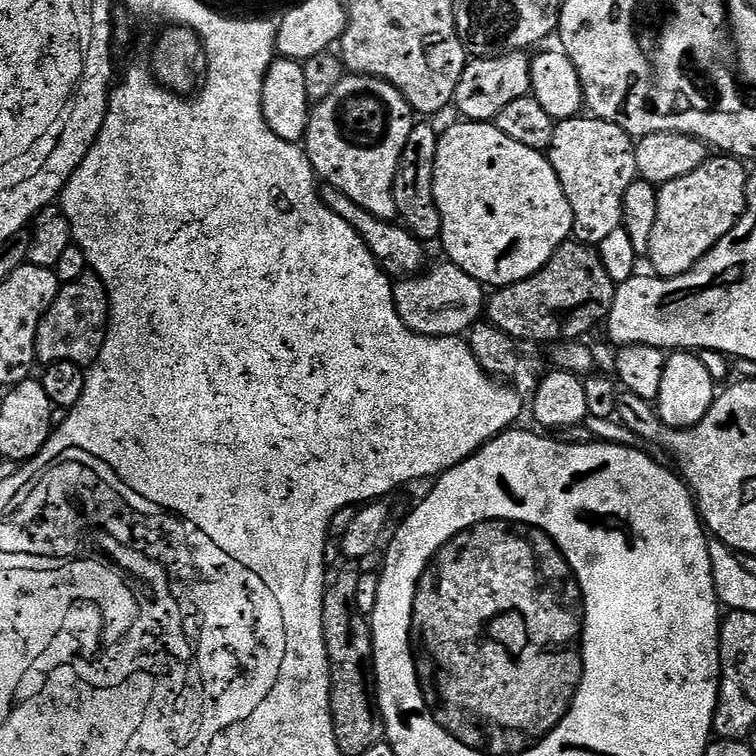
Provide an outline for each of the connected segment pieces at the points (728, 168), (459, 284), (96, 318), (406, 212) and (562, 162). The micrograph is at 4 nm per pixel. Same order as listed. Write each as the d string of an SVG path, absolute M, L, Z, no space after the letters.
M716 154L690 174L659 185L657 213L651 231L646 260L661 278L681 276L696 265L740 220L746 206L749 169L745 161Z
M444 262L425 267L415 276L405 276L397 279L392 285L394 306L402 318L402 322L411 332L423 336L459 336L463 337L473 324L477 323L486 312L486 288L480 281L475 280L467 267Z
M95 274L79 276L74 282L63 285L54 298L50 310L42 318L36 335L36 358L41 365L70 362L81 366L96 363L104 345L110 323L108 291Z
M432 122L413 123L410 138L406 138L406 146L400 155L398 170L392 183L392 197L396 203L399 223L422 242L439 241L442 230L442 218L434 198L434 162L439 141L438 128L435 128Z
M584 119L559 121L546 155L572 207L572 236L581 244L599 246L602 238L622 227L624 195L638 176L636 145L633 137L616 124Z

